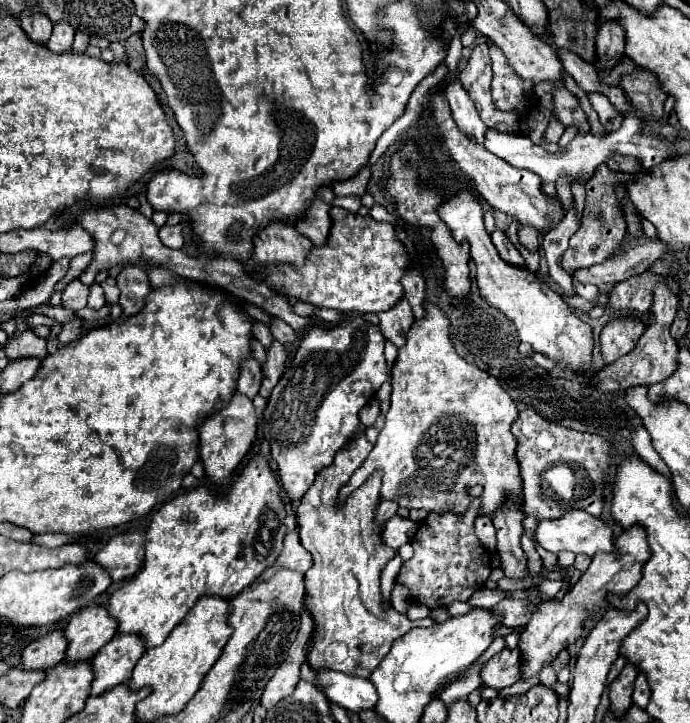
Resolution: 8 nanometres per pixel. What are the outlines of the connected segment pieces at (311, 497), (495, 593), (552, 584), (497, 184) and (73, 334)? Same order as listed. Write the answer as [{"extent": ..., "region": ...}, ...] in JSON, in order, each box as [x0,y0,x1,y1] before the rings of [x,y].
[{"extent":[298,434,434,678],"region":[[[358,434],[350,448],[336,454],[334,462],[316,476],[312,488],[304,494],[302,504],[298,506],[298,524],[300,524],[300,542],[312,554],[314,566],[306,572],[306,604],[308,610],[314,612],[316,632],[312,638],[312,650],[308,652],[308,662],[312,668],[332,668],[340,670],[350,676],[368,678],[372,668],[388,654],[390,644],[408,632],[414,626],[434,626],[434,620],[426,617],[416,622],[410,622],[404,614],[388,608],[382,610],[380,606],[380,572],[384,564],[394,556],[394,550],[384,546],[380,540],[380,526],[374,524],[372,512],[379,504],[380,488],[382,485],[382,472],[374,472],[372,476],[346,500],[344,508],[336,508],[336,500],[342,486],[346,485],[352,472],[362,466],[372,450],[372,444],[366,440],[364,434]]]},{"extent":[468,588,508,608],"region":[[[480,588],[478,589],[472,597],[468,600],[469,604],[472,607],[483,607],[483,608],[492,608],[502,599],[508,597],[508,593],[500,589],[488,589]]]},{"extent":[537,580,571,598],"region":[[[544,580],[541,584],[539,584],[537,587],[538,589],[547,594],[549,598],[554,598],[556,596],[556,593],[558,593],[558,590],[561,590],[564,587],[570,587],[571,584],[567,584],[563,580]]]},{"extent":[432,94,564,234],"region":[[[442,94],[434,96],[432,108],[434,108],[434,118],[438,124],[438,132],[444,140],[444,146],[448,148],[448,152],[450,152],[452,160],[458,164],[458,168],[472,180],[472,184],[478,190],[478,194],[482,196],[482,200],[486,200],[494,210],[500,210],[500,212],[516,218],[520,224],[534,226],[540,234],[550,232],[552,228],[556,228],[562,222],[562,218],[564,218],[562,202],[558,200],[558,196],[550,198],[542,190],[540,176],[536,176],[534,172],[528,172],[528,170],[512,168],[508,162],[500,160],[492,152],[488,152],[484,146],[476,146],[476,144],[468,142],[468,136],[464,136],[458,130],[456,122],[452,120],[450,108]]]},{"extent":[58,320,82,344],"region":[[[74,320],[74,322],[64,324],[60,334],[58,334],[58,342],[60,344],[68,344],[68,342],[76,340],[80,336],[80,326],[82,326],[82,320]]]}]

